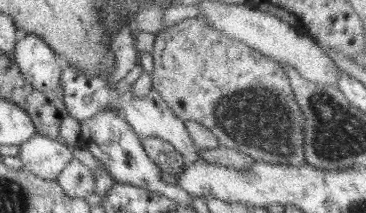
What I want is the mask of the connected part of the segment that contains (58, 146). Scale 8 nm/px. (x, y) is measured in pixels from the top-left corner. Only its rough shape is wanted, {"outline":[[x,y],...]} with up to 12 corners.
{"outline":[[36,133],[19,146],[25,169],[56,181],[74,158],[59,138]]}

